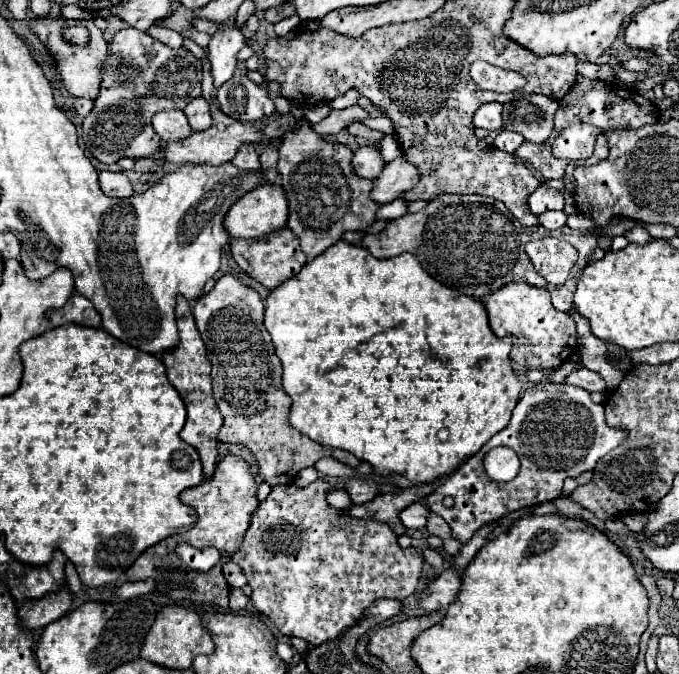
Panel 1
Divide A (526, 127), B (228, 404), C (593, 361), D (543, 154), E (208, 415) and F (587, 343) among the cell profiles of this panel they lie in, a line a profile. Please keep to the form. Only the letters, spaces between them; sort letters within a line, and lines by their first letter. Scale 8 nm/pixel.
A
B
C F
D
E

